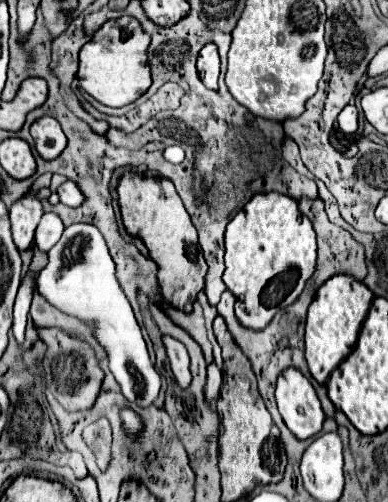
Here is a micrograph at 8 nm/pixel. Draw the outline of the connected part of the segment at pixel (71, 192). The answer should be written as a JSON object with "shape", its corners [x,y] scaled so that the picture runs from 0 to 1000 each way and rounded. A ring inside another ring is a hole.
{"shape":[[[162,363],[152,375],[147,375],[147,386],[152,386],[152,402],[168,406],[168,410],[183,410],[183,414],[198,414],[209,410],[214,394],[209,394],[209,382],[198,378],[198,367],[188,363]]]}

